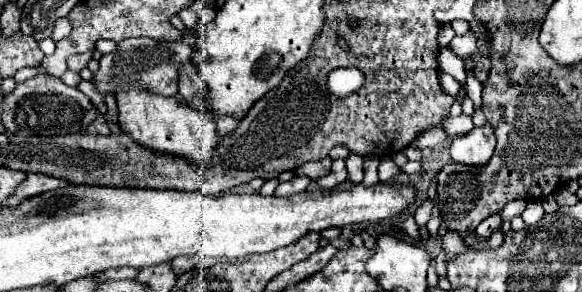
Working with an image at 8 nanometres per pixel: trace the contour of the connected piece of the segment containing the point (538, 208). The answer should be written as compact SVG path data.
M528 200L521 217L527 226L534 226L543 218L544 213L540 200Z

